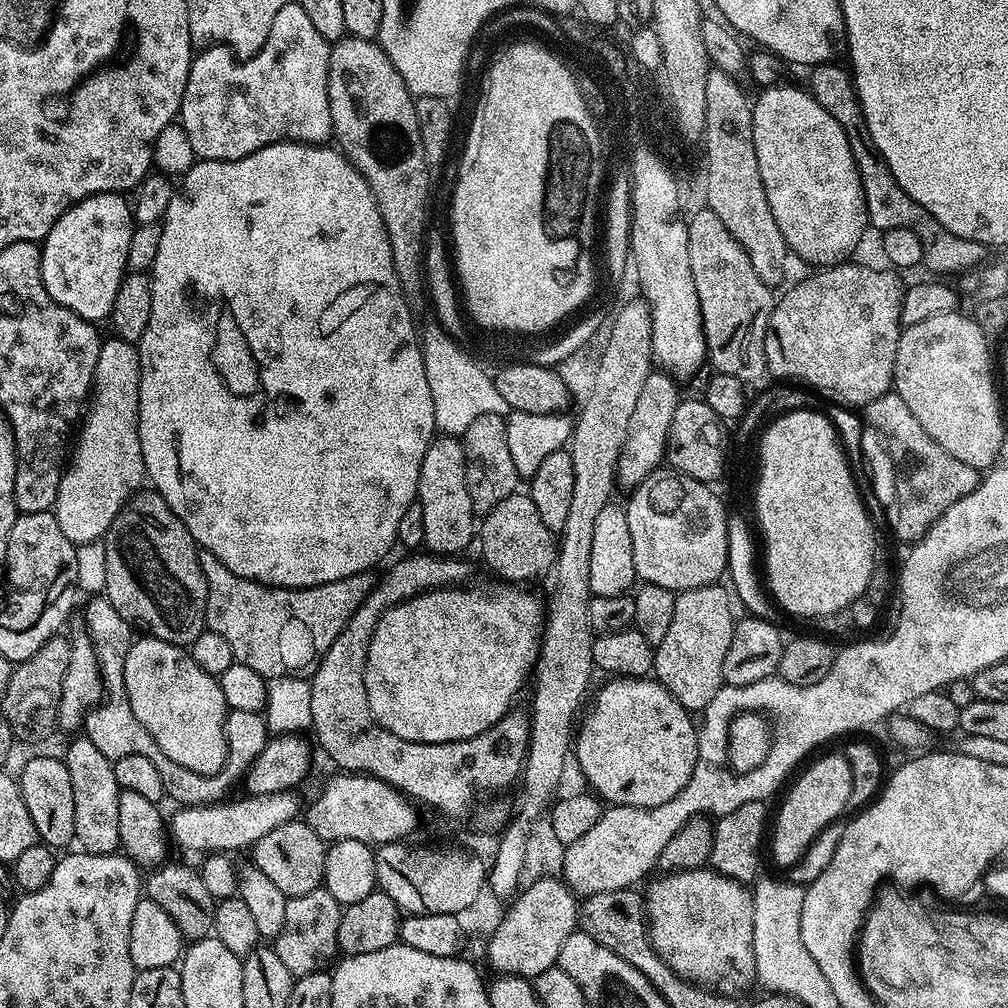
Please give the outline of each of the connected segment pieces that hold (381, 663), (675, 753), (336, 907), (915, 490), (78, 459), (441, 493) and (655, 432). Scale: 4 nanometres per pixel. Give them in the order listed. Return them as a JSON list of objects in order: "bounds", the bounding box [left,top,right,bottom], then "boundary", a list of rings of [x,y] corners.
[{"bounds":[364,582,546,744],"boundary":[[[500,582],[500,583],[497,583],[497,585],[498,585],[498,586],[497,586],[497,588],[496,588],[496,589],[494,589],[494,590],[493,590],[493,592],[479,592],[479,590],[478,590],[478,589],[476,589],[476,588],[468,588],[468,587],[469,587],[469,586],[449,586],[449,587],[446,587],[446,588],[433,588],[433,589],[431,589],[431,590],[429,590],[429,591],[427,591],[427,592],[421,592],[421,593],[420,593],[420,595],[419,595],[419,596],[415,596],[415,597],[414,597],[414,598],[410,598],[410,599],[409,599],[409,600],[403,600],[403,601],[402,601],[402,603],[401,603],[401,604],[396,604],[396,605],[394,605],[394,606],[393,606],[393,607],[392,607],[392,608],[391,608],[391,609],[390,609],[390,610],[386,610],[386,614],[382,614],[382,618],[381,618],[381,619],[380,619],[380,621],[379,621],[379,622],[378,622],[378,626],[377,626],[377,627],[376,627],[376,629],[375,629],[375,630],[374,630],[374,638],[370,638],[370,646],[369,646],[369,647],[368,647],[368,653],[367,653],[367,654],[366,654],[366,666],[365,666],[365,667],[364,667],[364,681],[365,681],[365,682],[366,682],[366,698],[367,698],[367,699],[368,699],[368,701],[369,701],[369,702],[370,702],[370,714],[374,714],[374,718],[375,718],[375,719],[376,719],[376,720],[377,720],[377,722],[378,722],[378,723],[379,723],[379,724],[381,724],[381,726],[382,726],[382,727],[384,727],[384,728],[385,728],[385,729],[386,729],[386,730],[390,730],[390,734],[398,734],[398,738],[406,738],[406,739],[407,739],[407,740],[409,740],[409,741],[410,741],[410,742],[418,742],[418,743],[419,743],[419,744],[433,744],[433,743],[434,743],[434,742],[454,742],[454,741],[455,741],[455,740],[465,740],[465,739],[466,739],[466,738],[474,738],[474,737],[475,737],[475,736],[477,736],[477,735],[478,735],[478,734],[482,734],[482,733],[483,733],[483,732],[485,732],[485,731],[486,731],[486,730],[490,730],[490,726],[494,726],[494,725],[495,725],[495,724],[496,724],[496,723],[498,723],[498,721],[500,721],[500,720],[501,720],[501,718],[503,718],[503,717],[504,717],[504,715],[506,715],[506,713],[508,713],[508,712],[511,712],[511,711],[513,711],[513,708],[514,708],[514,705],[515,705],[515,704],[512,704],[512,703],[514,703],[514,702],[515,702],[515,700],[516,700],[516,695],[518,695],[518,694],[519,694],[519,692],[520,692],[520,691],[522,691],[522,690],[523,690],[523,688],[524,688],[524,683],[526,683],[526,684],[525,684],[525,688],[526,688],[526,685],[527,685],[527,684],[528,684],[528,683],[529,683],[529,680],[530,680],[530,677],[531,677],[531,676],[532,676],[532,675],[533,675],[533,672],[534,672],[534,669],[535,669],[535,666],[536,666],[536,657],[537,657],[537,656],[539,656],[539,655],[540,655],[540,640],[541,640],[541,637],[542,637],[542,636],[543,636],[543,635],[544,635],[544,624],[545,624],[545,621],[546,621],[546,608],[545,608],[545,605],[544,605],[544,604],[543,604],[543,603],[542,603],[542,602],[541,602],[541,605],[540,605],[540,600],[539,600],[539,598],[538,598],[538,597],[536,597],[536,596],[535,596],[535,594],[534,594],[534,593],[532,593],[532,592],[528,592],[528,591],[532,591],[532,590],[525,590],[525,589],[524,589],[524,588],[523,588],[523,587],[520,587],[520,586],[513,586],[513,585],[512,585],[512,584],[510,584],[510,583],[508,583],[508,582]]]},{"bounds":[574,676,698,786],"boundary":[[[617,676],[605,679],[605,684],[591,697],[592,712],[585,711],[579,717],[578,727],[574,732],[574,764],[580,767],[580,772],[584,775],[584,784],[591,786],[596,780],[684,780],[690,782],[690,774],[694,770],[694,762],[698,758],[698,728],[694,723],[693,713],[682,707],[675,698],[666,690],[655,678],[645,678],[642,676]]]},{"bounds":[274,886,342,977],"boundary":[[[323,886],[310,890],[310,894],[302,894],[286,900],[286,918],[283,919],[281,932],[274,939],[274,949],[283,965],[292,972],[293,977],[325,971],[337,959],[338,922],[341,911],[342,905],[334,898],[334,894],[327,892]]]},{"bounds":[862,390,981,542],"boundary":[[[890,390],[882,394],[882,398],[874,398],[874,402],[862,409],[862,419],[869,429],[880,432],[884,444],[888,447],[888,456],[892,459],[892,476],[896,479],[896,501],[887,509],[889,529],[896,531],[900,540],[915,542],[921,540],[930,530],[930,526],[958,498],[962,498],[980,484],[981,469],[966,466],[954,454],[942,450],[926,430],[918,423],[918,418],[910,414],[906,402]]]},{"bounds":[54,339,146,545],"boundary":[[[105,339],[100,346],[96,375],[90,389],[90,407],[79,425],[70,459],[64,469],[64,477],[60,479],[60,485],[56,491],[54,515],[58,526],[62,526],[62,534],[66,534],[66,538],[70,538],[70,542],[74,545],[103,541],[108,535],[114,518],[124,509],[130,497],[145,487],[146,473],[142,458],[142,442],[138,438],[139,401],[139,347],[125,340]]]},{"bounds":[416,435,478,556],"boundary":[[[437,435],[422,458],[416,491],[426,526],[424,548],[438,556],[460,556],[478,532],[478,516],[472,511],[470,490],[466,490],[466,462],[463,443],[455,436]]]},{"bounds":[616,370,682,489],"boundary":[[[653,370],[642,385],[638,403],[634,406],[634,414],[630,418],[630,430],[626,434],[624,449],[616,467],[616,478],[621,489],[637,488],[647,476],[652,475],[665,463],[670,422],[682,399],[682,393],[676,384],[679,384],[677,377],[669,376],[663,370]]]}]

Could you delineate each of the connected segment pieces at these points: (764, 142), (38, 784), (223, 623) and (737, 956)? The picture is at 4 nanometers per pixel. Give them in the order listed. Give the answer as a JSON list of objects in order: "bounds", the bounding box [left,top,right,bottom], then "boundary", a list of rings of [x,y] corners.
[{"bounds":[752,82,870,266],"boundary":[[[776,82],[765,87],[752,104],[754,150],[758,158],[758,174],[762,174],[762,186],[766,190],[766,202],[770,202],[774,222],[778,222],[782,238],[786,238],[789,249],[795,255],[797,252],[802,259],[816,264],[812,266],[839,264],[851,257],[848,255],[859,246],[864,231],[870,228],[856,159],[846,138],[846,130],[838,118],[834,118],[826,106],[818,106],[811,91],[782,83]]]},{"bounds":[18,756,75,850],"boundary":[[[36,756],[24,764],[24,769],[18,772],[18,783],[22,802],[26,802],[26,810],[30,810],[30,819],[34,822],[37,837],[53,850],[67,849],[75,841],[74,834],[74,786],[70,786],[70,770],[66,770],[63,759],[56,756]]]},{"bounds":[198,550,377,682],"boundary":[[[201,550],[198,562],[208,587],[207,631],[222,634],[230,642],[230,650],[234,650],[235,663],[250,666],[250,670],[262,674],[269,682],[283,676],[312,677],[326,650],[334,646],[334,638],[342,634],[346,622],[372,593],[377,581],[367,571],[313,588],[271,588],[226,570],[209,552]]]},{"bounds":[646,867,757,994],"boundary":[[[711,867],[695,868],[685,872],[657,875],[657,880],[646,892],[646,919],[648,934],[656,953],[667,962],[683,980],[707,986],[721,994],[744,992],[757,983],[756,955],[754,954],[754,906],[751,891],[741,881],[723,876]]]}]

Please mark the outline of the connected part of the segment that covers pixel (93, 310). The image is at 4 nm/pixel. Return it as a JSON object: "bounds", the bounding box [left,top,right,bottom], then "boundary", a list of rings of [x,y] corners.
{"bounds":[40,192,134,321],"boundary":[[[119,192],[94,194],[70,206],[70,210],[66,210],[62,218],[58,218],[54,226],[50,226],[40,249],[40,273],[50,298],[78,314],[83,320],[107,321],[114,306],[114,298],[118,298],[118,286],[124,281],[128,268],[130,234],[133,227],[134,217],[129,201]]]}

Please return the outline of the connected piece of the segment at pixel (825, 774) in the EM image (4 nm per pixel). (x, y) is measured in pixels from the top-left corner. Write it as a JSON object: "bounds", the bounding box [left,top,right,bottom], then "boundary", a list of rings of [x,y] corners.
{"bounds":[771,754,850,868],"boundary":[[[843,754],[824,756],[816,760],[796,780],[796,785],[788,792],[780,813],[775,813],[776,829],[771,829],[772,856],[788,868],[800,860],[800,855],[816,840],[816,835],[827,824],[832,824],[848,808],[850,798],[850,766]]]}

